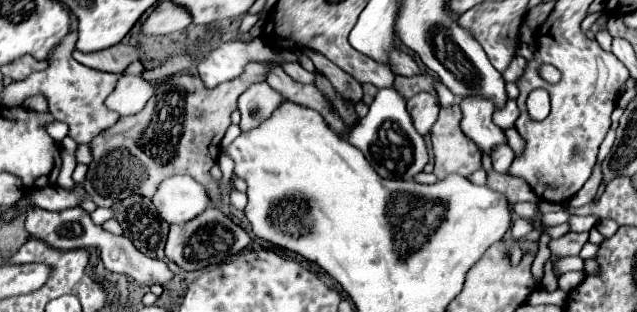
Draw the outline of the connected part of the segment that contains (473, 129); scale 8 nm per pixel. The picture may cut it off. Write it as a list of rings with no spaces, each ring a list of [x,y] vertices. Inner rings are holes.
[[[471,95],[469,99],[463,97],[459,107],[463,113],[461,129],[471,141],[475,141],[487,153],[491,153],[491,147],[505,143],[503,129],[495,127],[495,123],[491,121],[495,107],[489,97],[483,97],[483,95]]]

